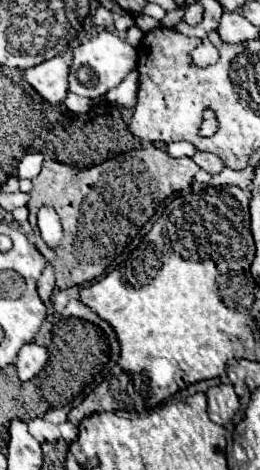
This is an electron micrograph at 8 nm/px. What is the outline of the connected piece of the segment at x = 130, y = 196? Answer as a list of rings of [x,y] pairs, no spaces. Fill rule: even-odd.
[[[159,148],[131,150],[91,168],[83,168],[77,164],[61,164],[57,160],[45,160],[39,176],[33,178],[33,190],[31,190],[31,200],[27,208],[29,208],[29,222],[37,238],[37,248],[55,268],[57,288],[65,290],[71,286],[91,282],[97,276],[101,276],[103,270],[117,258],[119,252],[123,252],[123,248],[131,242],[131,238],[141,230],[141,226],[153,216],[155,206],[163,202],[171,192],[189,188],[197,170],[199,166],[195,166],[191,158],[171,158],[167,156],[165,150],[159,150]],[[43,206],[53,208],[63,222],[63,242],[57,248],[49,248],[41,240],[41,234],[37,228],[37,212]]]

